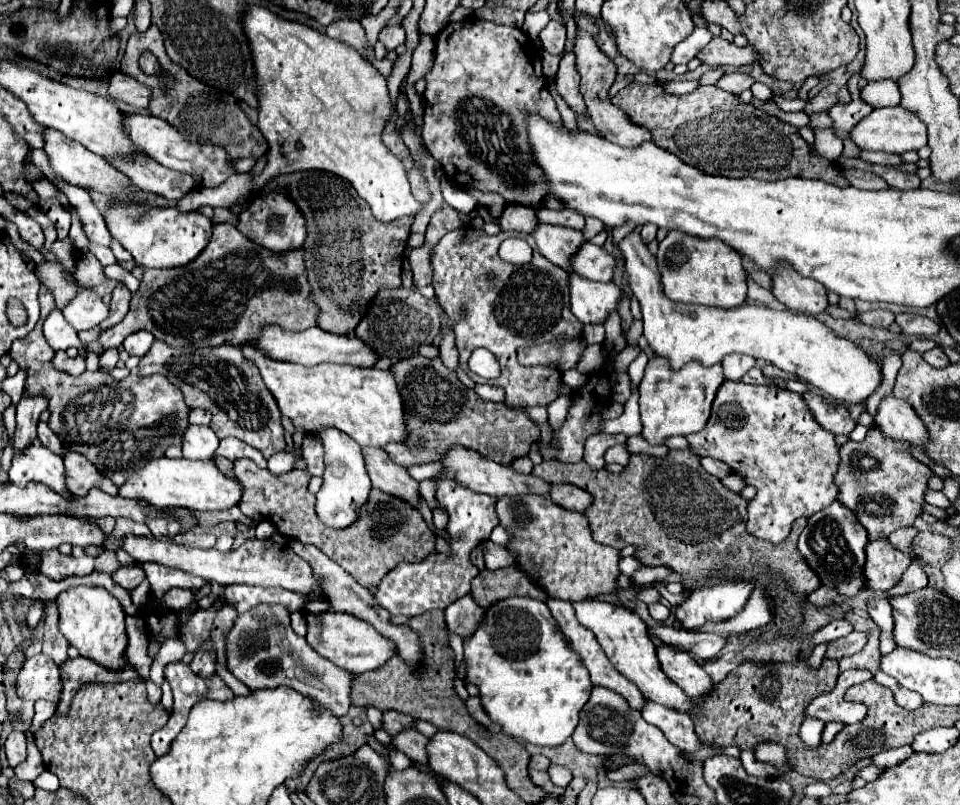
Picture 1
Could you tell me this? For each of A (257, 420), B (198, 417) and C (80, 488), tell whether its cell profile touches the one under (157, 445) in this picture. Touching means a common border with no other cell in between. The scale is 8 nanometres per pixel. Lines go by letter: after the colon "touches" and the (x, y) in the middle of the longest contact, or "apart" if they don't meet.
A: touches (170, 383)
B: touches (187, 417)
C: touches (94, 466)

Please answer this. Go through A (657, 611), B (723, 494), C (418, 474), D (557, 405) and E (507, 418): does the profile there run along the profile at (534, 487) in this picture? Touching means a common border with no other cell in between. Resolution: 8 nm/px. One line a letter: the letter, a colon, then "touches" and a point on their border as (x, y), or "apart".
A: apart
B: touches (541, 477)
C: touches (437, 474)
D: apart
E: touches (478, 453)

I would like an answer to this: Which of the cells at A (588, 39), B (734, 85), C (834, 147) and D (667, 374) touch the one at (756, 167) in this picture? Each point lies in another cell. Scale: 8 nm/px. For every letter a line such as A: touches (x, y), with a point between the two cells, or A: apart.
A: touches (631, 119)
B: touches (726, 91)
C: touches (823, 156)
D: apart

